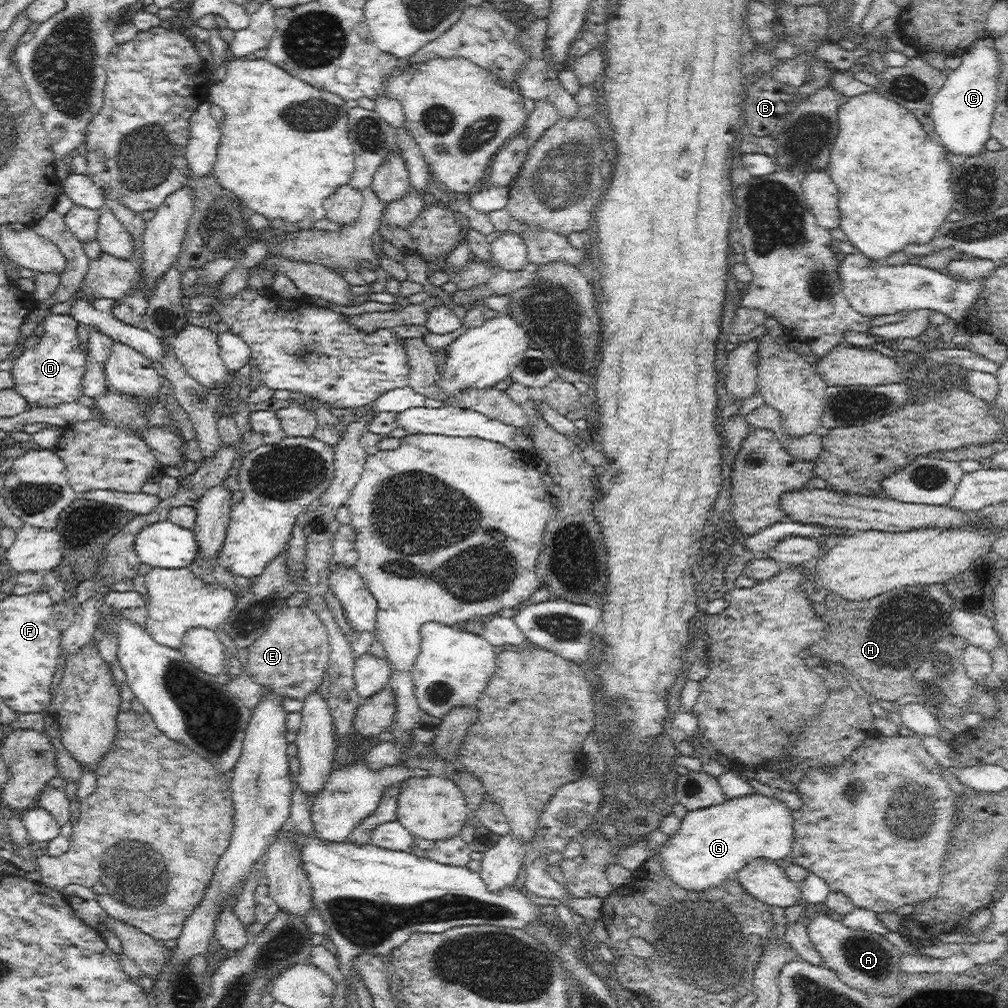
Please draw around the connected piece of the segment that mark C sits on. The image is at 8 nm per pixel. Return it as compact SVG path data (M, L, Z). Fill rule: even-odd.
M992 38L977 39L964 54L962 64L948 76L942 89L931 101L930 118L935 134L944 149L955 155L975 156L984 152L990 136L997 102L998 80L1000 80L1000 59Z

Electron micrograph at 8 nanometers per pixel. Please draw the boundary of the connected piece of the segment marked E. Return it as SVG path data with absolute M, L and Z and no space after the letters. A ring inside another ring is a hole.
M308 606L286 607L271 618L266 632L248 647L248 670L252 681L279 692L284 697L304 700L310 692L318 690L329 666L331 646L329 634Z

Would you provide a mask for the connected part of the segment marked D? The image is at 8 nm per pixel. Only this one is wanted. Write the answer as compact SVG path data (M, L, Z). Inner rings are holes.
M50 314L43 318L44 335L33 348L24 351L13 362L10 370L14 387L26 398L28 404L37 402L38 407L55 407L62 403L74 402L83 395L82 379L86 372L87 347L78 341L76 330L79 323L70 315Z

